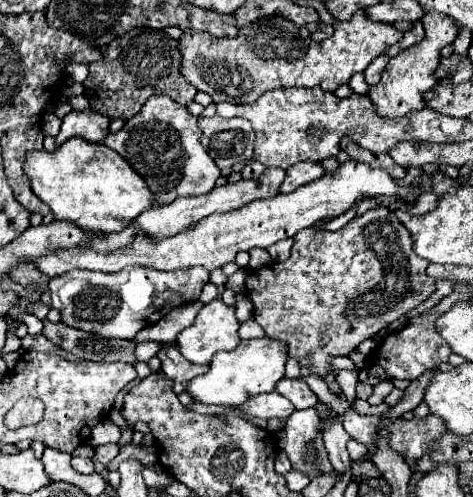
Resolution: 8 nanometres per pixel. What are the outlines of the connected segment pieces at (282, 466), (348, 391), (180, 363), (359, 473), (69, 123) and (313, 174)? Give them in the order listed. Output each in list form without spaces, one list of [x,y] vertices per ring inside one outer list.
[[[283,451],[278,452],[274,466],[277,473],[281,476],[285,476],[292,468],[287,455]]]
[[[339,371],[337,375],[337,383],[341,387],[341,393],[345,397],[345,401],[355,401],[355,385],[357,385],[359,377],[355,371]]]
[[[167,343],[163,345],[163,349],[159,351],[157,355],[161,359],[161,371],[173,379],[173,391],[179,395],[187,389],[189,381],[195,379],[197,375],[203,375],[207,373],[209,365],[195,365],[191,361],[187,361],[181,353],[179,353],[179,347],[173,345],[173,343]]]
[[[351,461],[351,473],[355,473],[355,477],[351,477],[353,481],[359,481],[359,477],[367,477],[367,479],[381,479],[383,477],[379,473],[379,469],[375,469],[373,461]]]
[[[83,109],[83,111],[71,111],[63,117],[63,125],[59,135],[55,137],[57,145],[67,141],[73,135],[83,137],[85,141],[99,143],[107,137],[109,133],[109,117],[103,117],[101,113],[95,113],[93,109]]]
[[[311,161],[295,163],[291,169],[287,169],[287,177],[281,185],[281,193],[291,193],[301,185],[307,185],[307,183],[319,179],[323,173],[325,173],[325,169],[321,167],[321,163],[311,163]]]

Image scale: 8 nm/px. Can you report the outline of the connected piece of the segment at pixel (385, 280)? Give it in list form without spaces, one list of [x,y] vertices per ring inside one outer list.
[[[379,207],[349,221],[335,233],[303,229],[301,237],[295,235],[287,261],[271,263],[259,271],[247,271],[247,295],[255,305],[253,317],[263,327],[265,335],[285,341],[289,357],[295,357],[297,361],[309,359],[307,365],[301,367],[301,377],[315,375],[323,379],[325,375],[335,373],[329,363],[333,357],[347,357],[361,341],[371,339],[435,291],[435,281],[425,273],[427,265],[429,261],[415,255],[411,235],[399,219],[387,207]]]

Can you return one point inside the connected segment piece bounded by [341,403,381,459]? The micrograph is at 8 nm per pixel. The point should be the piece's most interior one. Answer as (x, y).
(362, 428)

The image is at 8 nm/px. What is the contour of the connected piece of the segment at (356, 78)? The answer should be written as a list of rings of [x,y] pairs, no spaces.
[[[355,73],[347,85],[349,85],[349,89],[351,89],[353,93],[357,93],[357,95],[365,95],[365,93],[367,93],[367,89],[369,89],[369,87],[367,87],[367,83],[365,83],[363,73]]]

